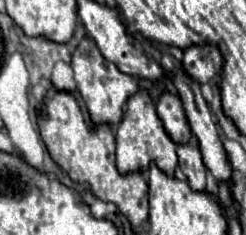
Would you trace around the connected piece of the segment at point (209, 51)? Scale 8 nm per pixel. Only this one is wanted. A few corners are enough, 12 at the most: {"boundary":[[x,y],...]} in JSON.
{"boundary":[[190,46],[184,72],[200,84],[212,82],[222,68],[214,46]]}

